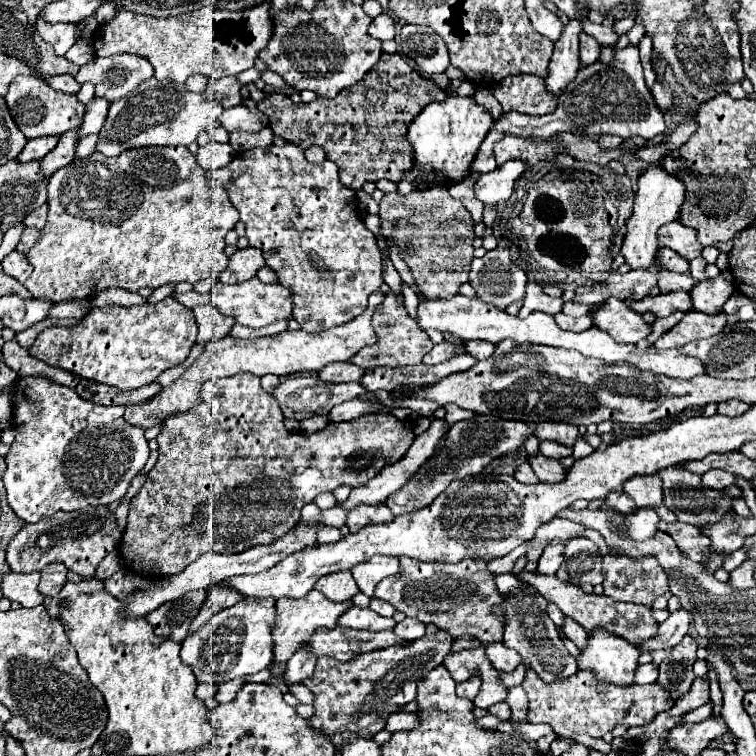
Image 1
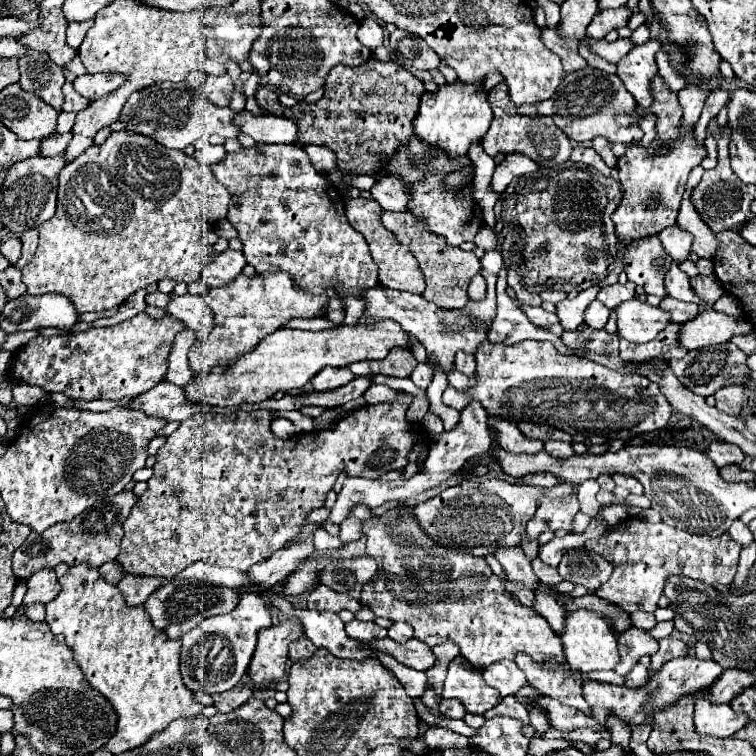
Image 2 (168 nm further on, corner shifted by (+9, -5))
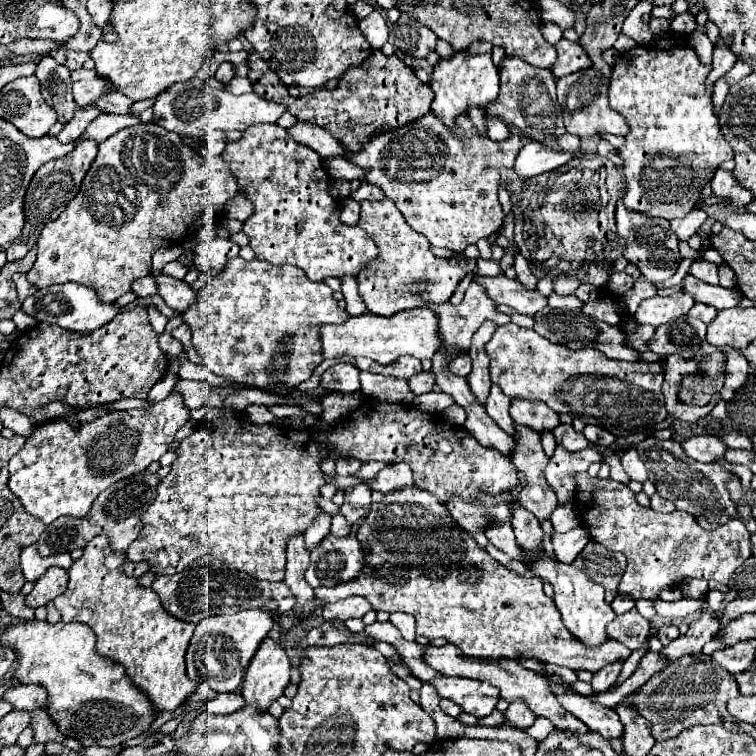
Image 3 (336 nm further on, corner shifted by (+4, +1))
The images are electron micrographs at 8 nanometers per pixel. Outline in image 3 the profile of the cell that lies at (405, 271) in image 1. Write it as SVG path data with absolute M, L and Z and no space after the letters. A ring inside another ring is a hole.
M485 322L485 326L481 326L481 330L477 330L477 334L473 336L473 346L469 350L469 356L473 360L473 372L467 376L469 388L477 400L477 404L485 404L485 398L489 396L489 388L491 388L491 380L489 380L489 358L485 354L485 342L489 342L489 336L493 334L493 330L497 328L497 324L493 322Z

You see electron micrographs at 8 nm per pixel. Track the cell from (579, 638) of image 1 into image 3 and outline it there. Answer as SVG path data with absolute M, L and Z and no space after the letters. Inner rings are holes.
M515 506L513 528L515 528L517 544L523 548L523 552L527 556L543 552L543 530L541 530L541 524L523 506Z

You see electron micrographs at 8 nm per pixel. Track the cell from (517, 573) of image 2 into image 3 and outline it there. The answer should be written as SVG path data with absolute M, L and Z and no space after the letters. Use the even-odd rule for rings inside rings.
M493 522L491 530L487 532L487 538L489 538L489 542L495 548L499 548L501 552L505 552L507 556L511 556L515 560L521 560L523 552L519 548L519 544L515 542L515 534L513 534L511 522Z

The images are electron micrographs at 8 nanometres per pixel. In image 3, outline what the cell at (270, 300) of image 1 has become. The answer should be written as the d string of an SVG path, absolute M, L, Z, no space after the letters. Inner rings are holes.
M233 258L229 262L229 266L219 274L219 276L213 276L211 282L207 286L203 286L199 290L199 298L197 298L197 304L193 308L189 308L185 314L183 314L183 320L185 324L189 324L191 328L191 342L193 342L193 348L201 354L203 358L203 366L215 372L217 376L223 376L227 380L233 380L233 382L241 382L241 384L247 384L247 386L253 386L253 388L263 388L263 390L269 390L273 394L289 394L293 392L293 388L301 382L305 382L311 374L311 370L323 362L321 354L319 354L319 342L317 342L317 334L309 328L313 324L343 324L345 320L349 318L347 310L339 308L337 300L333 298L333 290L325 284L325 282L311 282L305 272L297 266L289 266L289 264L283 264L283 266L273 266L273 264L267 264L267 262L261 262L261 260L251 260L251 262L245 262L243 258Z

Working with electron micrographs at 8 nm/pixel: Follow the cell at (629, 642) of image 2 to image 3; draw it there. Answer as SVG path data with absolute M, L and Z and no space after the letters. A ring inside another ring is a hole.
M623 660L619 662L611 662L607 666L603 666L591 680L591 686L597 690L597 692L605 692L621 674L621 668L623 668Z

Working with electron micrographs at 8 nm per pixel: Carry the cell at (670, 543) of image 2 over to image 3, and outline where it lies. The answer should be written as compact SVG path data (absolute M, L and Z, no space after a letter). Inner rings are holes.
M587 472L575 474L577 492L575 506L579 508L585 524L591 526L591 538L603 544L607 550L623 552L629 562L619 584L619 596L631 596L633 600L647 598L657 600L659 592L667 586L677 586L689 578L717 580L727 584L731 574L751 556L749 532L741 520L731 520L715 530L705 530L691 514L685 512L655 512L643 508L633 500L633 492L627 484L615 480L591 478Z

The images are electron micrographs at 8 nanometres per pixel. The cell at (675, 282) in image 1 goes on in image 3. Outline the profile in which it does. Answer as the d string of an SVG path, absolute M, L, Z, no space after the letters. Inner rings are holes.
M621 198L617 202L617 216L615 218L617 218L617 234L621 238L625 238L625 242L627 242L623 256L639 268L641 278L645 278L653 284L661 284L667 278L671 278L681 262L681 256L679 256L679 242L669 226L669 220L645 218L643 214L625 210Z

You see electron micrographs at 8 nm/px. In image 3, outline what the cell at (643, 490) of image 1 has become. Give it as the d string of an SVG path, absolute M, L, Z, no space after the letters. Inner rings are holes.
M627 450L625 454L621 454L621 462L623 462L623 470L627 472L627 476L631 480L637 480L637 482L645 482L647 480L645 464L641 462L641 458L637 456L635 450Z

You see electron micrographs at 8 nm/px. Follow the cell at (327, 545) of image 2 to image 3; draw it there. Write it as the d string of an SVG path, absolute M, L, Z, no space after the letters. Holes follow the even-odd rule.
M343 514L333 516L333 522L331 522L331 534L337 536L337 538L341 538L341 536L349 536L349 534L351 534L349 522L345 522L345 516L343 516Z

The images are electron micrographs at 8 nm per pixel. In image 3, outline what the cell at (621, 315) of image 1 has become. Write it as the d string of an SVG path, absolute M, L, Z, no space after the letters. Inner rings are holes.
M677 292L667 298L653 296L653 298L645 298L633 316L639 324L651 324L657 328L669 320L685 316L693 304L695 300L689 294Z

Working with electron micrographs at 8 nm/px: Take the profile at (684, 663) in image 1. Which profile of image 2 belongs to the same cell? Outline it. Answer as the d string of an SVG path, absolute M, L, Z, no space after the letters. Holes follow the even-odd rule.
M672 636L658 640L658 652L652 656L652 670L656 672L656 668L662 668L668 660L676 658L676 656L688 656L688 646L682 640L676 640Z

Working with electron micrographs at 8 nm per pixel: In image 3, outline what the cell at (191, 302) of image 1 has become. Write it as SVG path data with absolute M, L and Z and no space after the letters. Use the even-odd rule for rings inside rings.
M145 276L145 278L137 280L137 282L133 284L133 292L135 292L139 298L145 298L145 296L159 296L157 284L155 284L153 276Z

